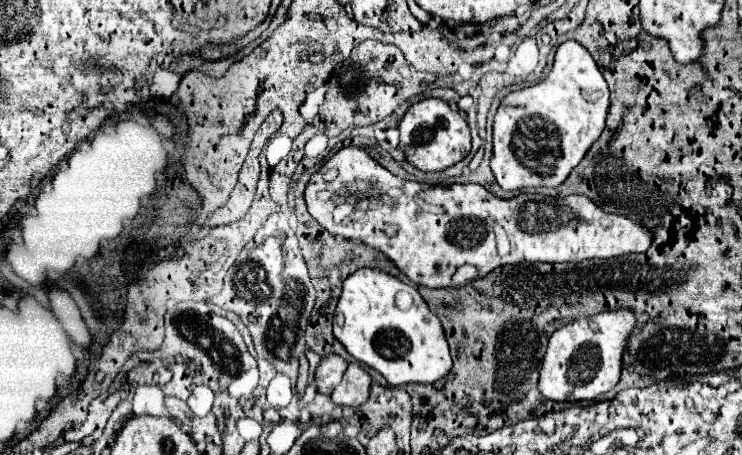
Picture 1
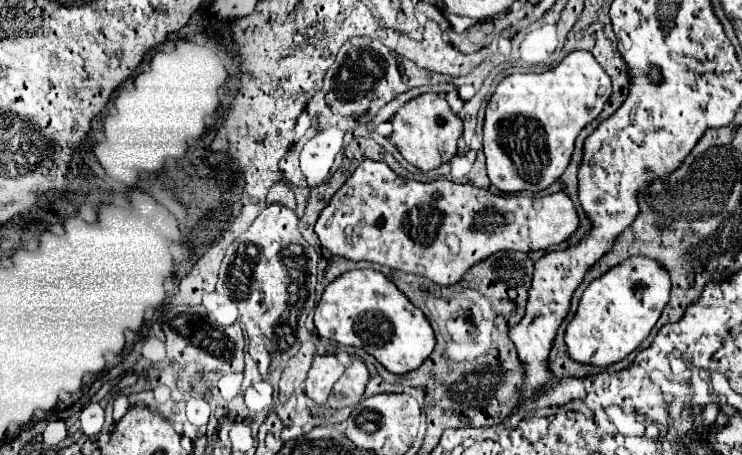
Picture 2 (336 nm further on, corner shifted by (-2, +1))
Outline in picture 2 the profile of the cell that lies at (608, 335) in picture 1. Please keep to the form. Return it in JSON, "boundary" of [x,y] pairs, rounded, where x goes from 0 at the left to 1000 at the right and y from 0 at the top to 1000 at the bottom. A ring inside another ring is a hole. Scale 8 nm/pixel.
{"boundary":[[[853,565],[796,618],[761,727],[767,789],[807,811],[840,793],[872,745],[888,705],[891,684],[902,662],[902,635],[904,622],[899,596],[885,582],[885,574],[872,574],[867,565]]]}

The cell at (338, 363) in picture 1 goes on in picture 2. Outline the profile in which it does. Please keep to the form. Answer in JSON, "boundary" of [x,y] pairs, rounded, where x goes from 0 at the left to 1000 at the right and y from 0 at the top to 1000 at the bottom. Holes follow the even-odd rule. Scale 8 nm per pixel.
{"boundary":[[[427,780],[414,820],[411,864],[425,886],[441,886],[446,851],[462,824],[462,815],[465,815],[465,807],[451,780]]]}

